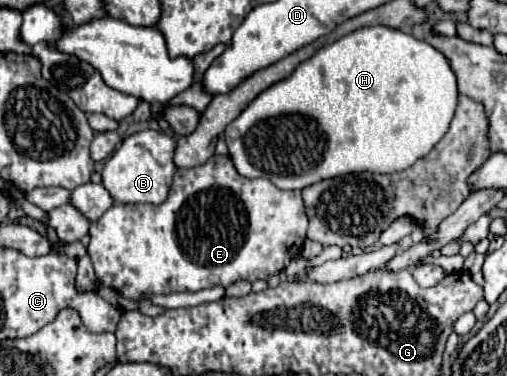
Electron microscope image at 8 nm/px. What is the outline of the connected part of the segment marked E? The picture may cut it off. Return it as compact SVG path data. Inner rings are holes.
M214 154L208 162L204 162L202 166L194 166L194 168L188 168L188 170L182 170L178 168L176 174L174 174L174 182L170 186L170 192L168 192L168 198L166 202L162 204L114 204L112 208L108 208L102 218L98 218L96 222L90 224L90 244L88 244L88 256L92 258L92 264L94 264L94 270L96 270L96 278L114 288L116 292L120 292L124 298L128 300L140 300L144 294L172 294L172 292L198 292L198 290L204 290L204 288L214 288L214 286L230 286L234 282L240 282L240 280L248 280L248 282L256 282L260 278L268 278L280 270L284 270L292 258L296 258L300 254L300 248L306 240L306 226L308 226L308 218L306 218L306 212L304 212L304 204L302 204L302 196L300 196L300 190L292 190L292 192L284 192L284 190L278 190L270 180L266 178L242 178L230 156L218 156Z

